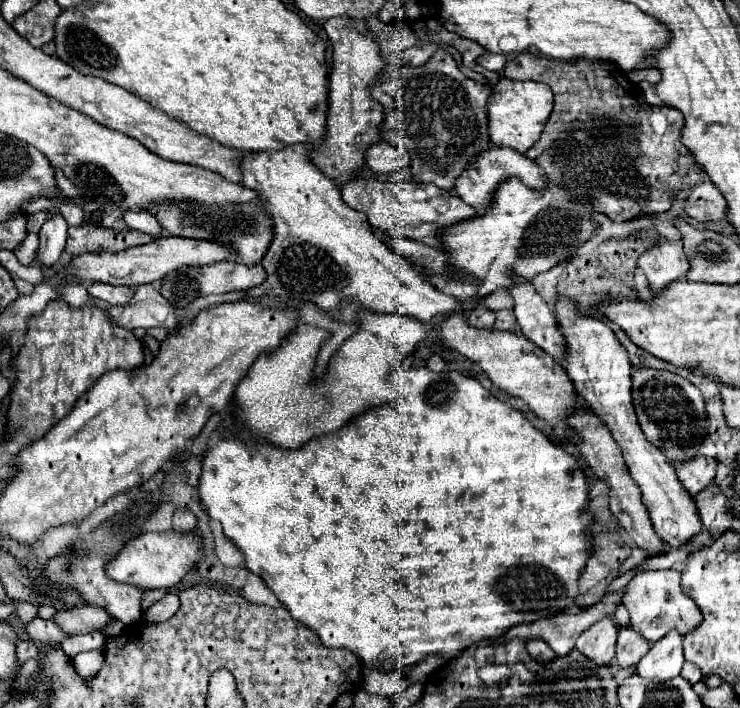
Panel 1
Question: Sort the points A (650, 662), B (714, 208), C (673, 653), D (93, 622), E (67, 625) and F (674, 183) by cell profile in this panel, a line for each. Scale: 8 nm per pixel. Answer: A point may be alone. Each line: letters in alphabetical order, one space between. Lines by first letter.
A C
B
D E
F

